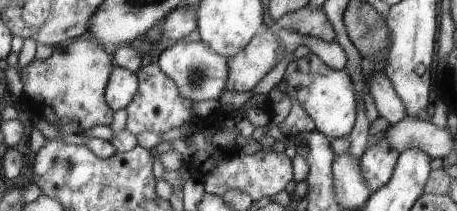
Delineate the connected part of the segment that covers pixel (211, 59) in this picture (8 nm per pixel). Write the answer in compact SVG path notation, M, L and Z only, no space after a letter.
M182 41L176 42L175 45L168 47L158 59L158 68L172 79L172 82L176 85L178 92L183 99L189 101L200 102L203 100L219 100L227 89L227 78L229 75L229 68L227 65L227 59L217 55L205 45L202 41L189 42L184 44Z

